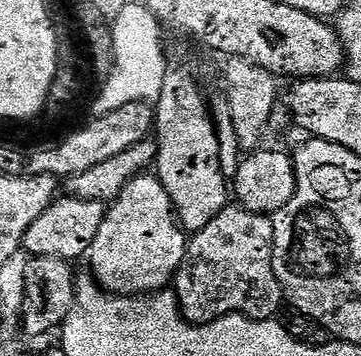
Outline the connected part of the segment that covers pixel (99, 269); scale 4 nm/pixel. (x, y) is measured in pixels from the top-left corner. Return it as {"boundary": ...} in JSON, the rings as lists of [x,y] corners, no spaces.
{"boundary":[[[142,175],[131,179],[121,189],[116,201],[108,206],[103,227],[91,243],[87,262],[93,270],[91,276],[106,293],[116,293],[123,297],[156,293],[164,290],[176,278],[177,269],[185,258],[187,234],[181,228],[173,204],[161,181],[155,175]]]}

